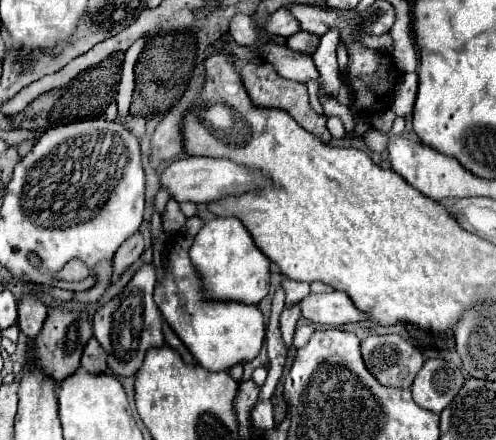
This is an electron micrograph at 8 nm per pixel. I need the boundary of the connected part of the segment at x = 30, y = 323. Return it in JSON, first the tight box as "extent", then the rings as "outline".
{"extent":[17,298,47,340],"outline":[[[23,298],[19,302],[19,320],[17,320],[17,324],[29,340],[35,340],[39,336],[43,324],[45,324],[45,318],[47,318],[47,308],[39,300]]]}

